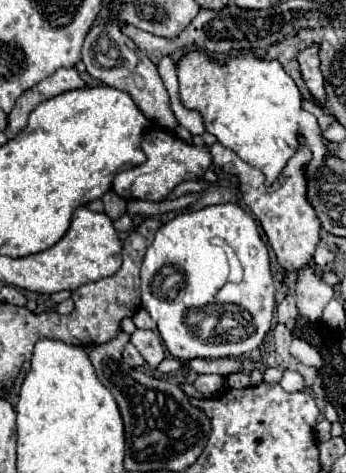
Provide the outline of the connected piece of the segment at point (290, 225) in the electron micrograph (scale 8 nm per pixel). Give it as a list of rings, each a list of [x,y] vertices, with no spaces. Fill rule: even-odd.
[[[220,143],[212,145],[212,157],[214,165],[228,171],[236,173],[240,179],[240,191],[244,203],[250,207],[250,211],[256,215],[256,219],[262,223],[264,233],[278,257],[278,265],[284,271],[300,271],[308,263],[312,263],[316,245],[320,241],[320,221],[312,209],[312,205],[306,201],[306,177],[304,177],[304,165],[310,161],[310,151],[302,143],[298,153],[290,159],[282,175],[272,187],[264,185],[262,171],[250,167],[244,163],[234,151],[222,147]]]

